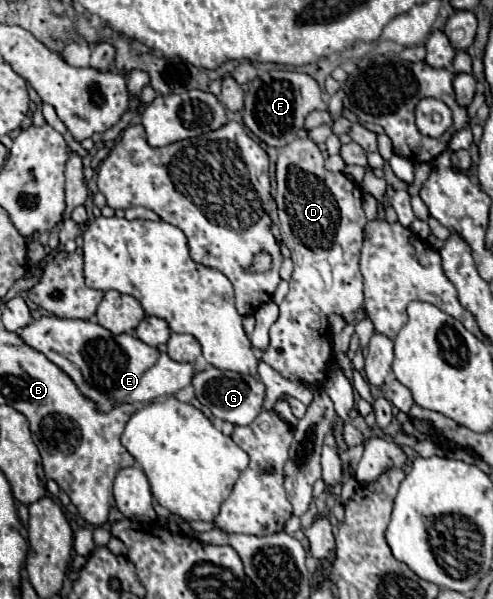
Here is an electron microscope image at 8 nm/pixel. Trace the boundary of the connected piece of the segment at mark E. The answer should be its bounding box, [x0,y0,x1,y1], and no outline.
[19,315,195,411]

